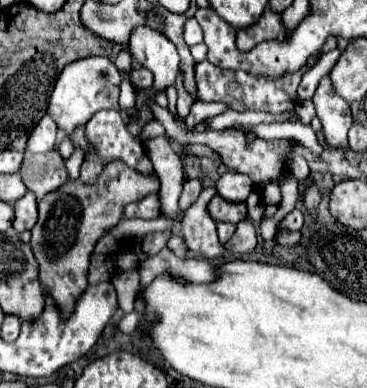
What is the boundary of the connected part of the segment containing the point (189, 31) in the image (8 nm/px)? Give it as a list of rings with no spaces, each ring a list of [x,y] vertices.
[[[195,17],[189,18],[185,23],[183,37],[185,42],[202,43],[202,29],[196,21]]]

